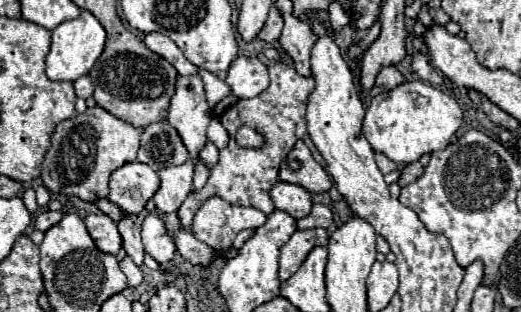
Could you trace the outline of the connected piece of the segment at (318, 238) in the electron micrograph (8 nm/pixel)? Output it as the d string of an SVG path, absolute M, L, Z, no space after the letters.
M309 228L309 230L297 230L289 242L281 248L281 258L279 258L279 280L287 280L291 274L295 274L295 270L299 270L299 266L303 264L303 260L307 258L307 254L315 248L315 246L327 246L329 234L325 228Z

